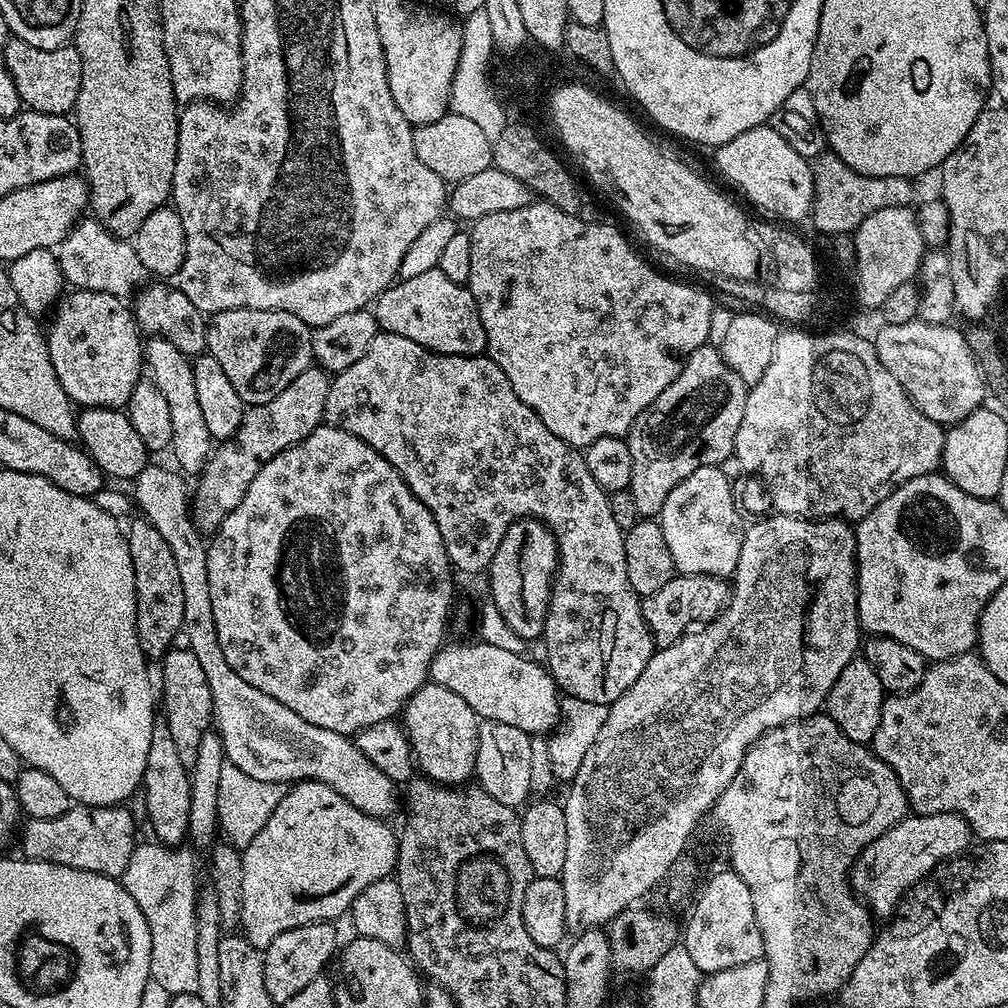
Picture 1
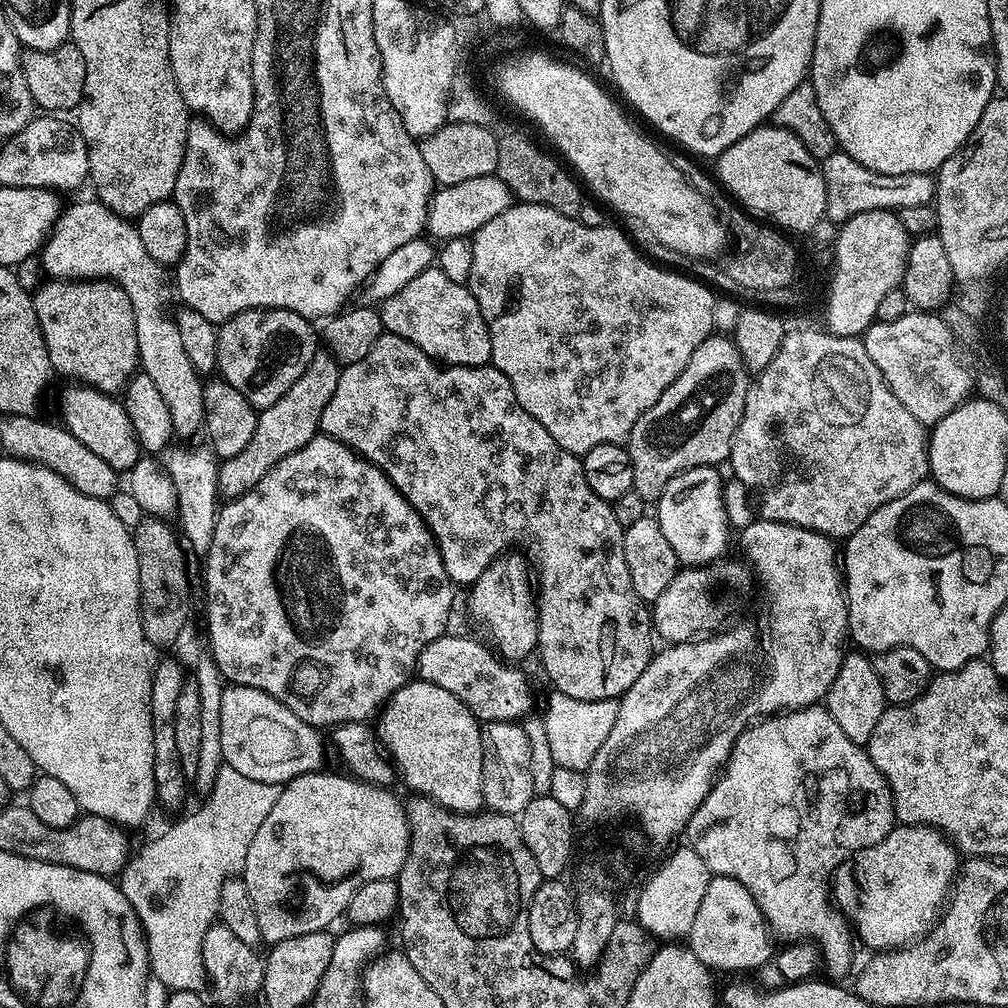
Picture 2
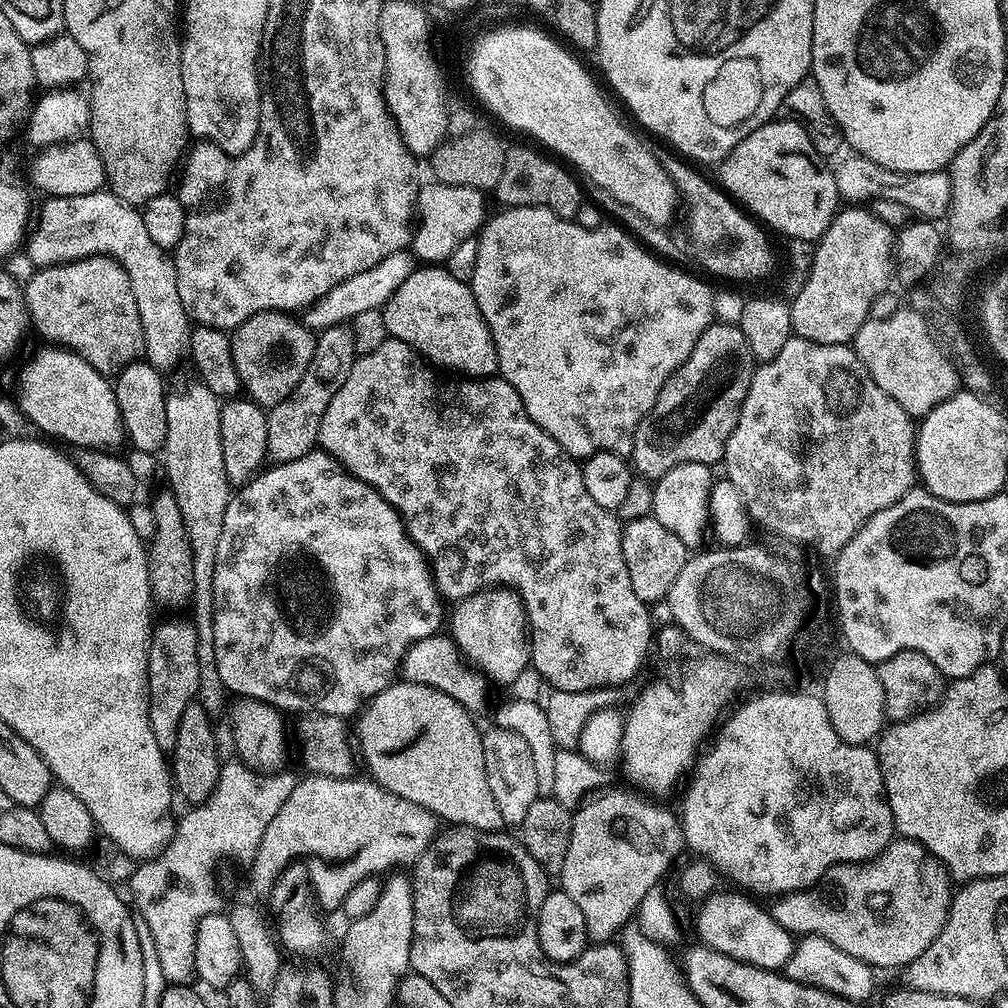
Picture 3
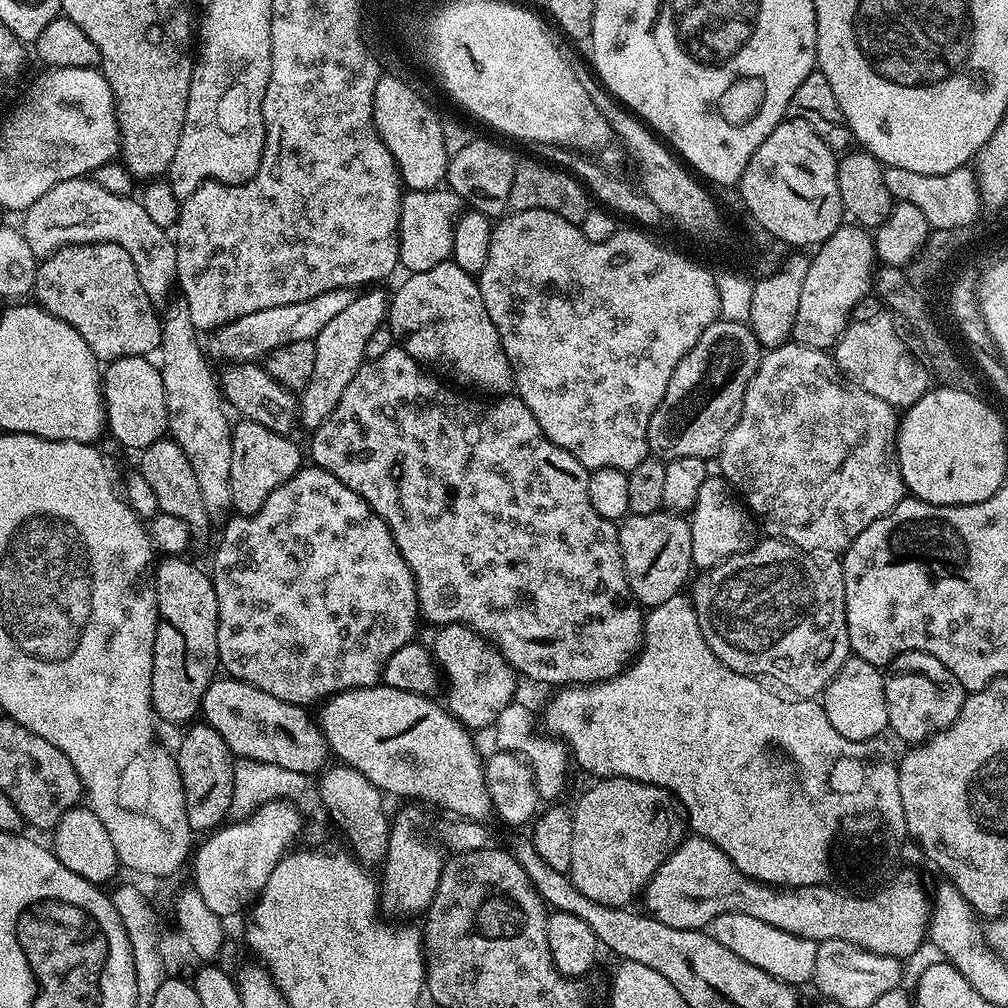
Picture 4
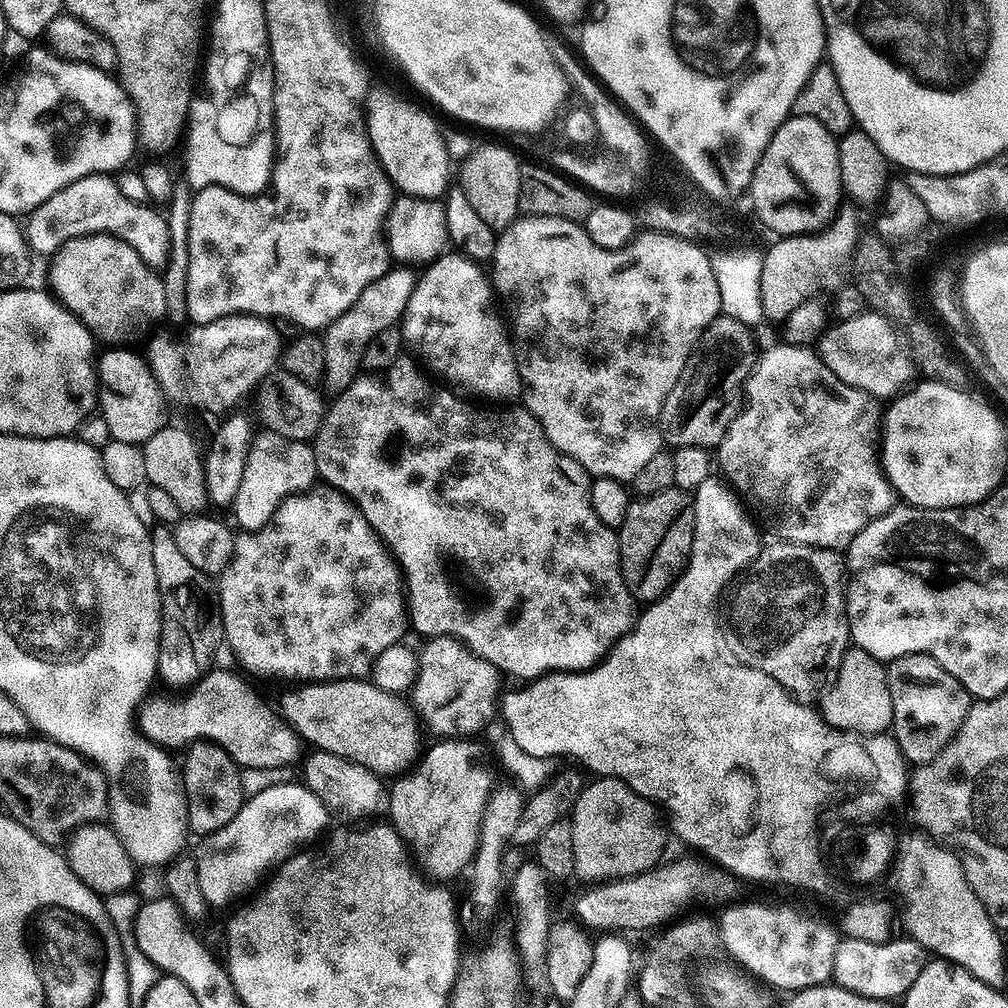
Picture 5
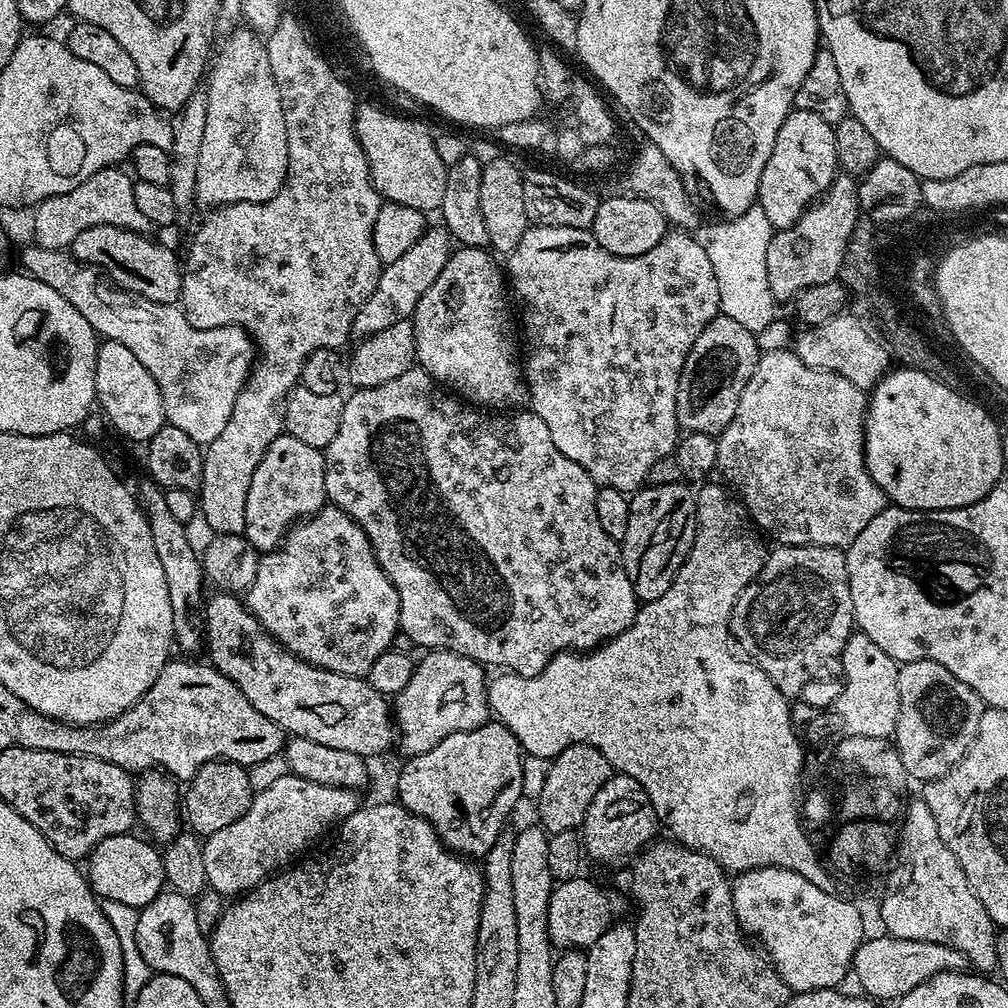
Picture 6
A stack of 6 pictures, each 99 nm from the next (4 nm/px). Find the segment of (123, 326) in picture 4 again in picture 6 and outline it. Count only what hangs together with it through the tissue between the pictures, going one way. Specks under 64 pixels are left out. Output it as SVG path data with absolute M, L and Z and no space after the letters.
M103 224L82 230L70 245L70 251L78 260L89 266L98 266L99 271L118 288L137 292L154 302L175 304L180 298L181 257L176 257L164 244L151 240L151 235L131 232L118 226Z

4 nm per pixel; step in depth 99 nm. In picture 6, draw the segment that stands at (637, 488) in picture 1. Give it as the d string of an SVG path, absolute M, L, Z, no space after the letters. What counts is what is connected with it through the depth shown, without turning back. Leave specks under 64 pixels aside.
M718 315L698 334L698 342L690 350L682 366L676 399L676 422L685 433L698 432L719 437L730 426L742 398L750 374L762 355L756 344L757 333L746 330L734 318Z

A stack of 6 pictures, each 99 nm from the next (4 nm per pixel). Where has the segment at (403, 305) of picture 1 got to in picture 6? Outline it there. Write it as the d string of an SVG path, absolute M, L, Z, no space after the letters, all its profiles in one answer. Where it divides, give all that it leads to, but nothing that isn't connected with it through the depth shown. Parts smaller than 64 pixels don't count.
M457 247L446 266L442 266L438 278L434 278L422 298L418 298L418 306L410 317L416 339L415 363L449 393L473 406L484 410L520 410L528 404L528 384L518 355L518 332L512 329L512 320L508 317L510 296L506 291L506 276L491 255L493 253L484 248Z

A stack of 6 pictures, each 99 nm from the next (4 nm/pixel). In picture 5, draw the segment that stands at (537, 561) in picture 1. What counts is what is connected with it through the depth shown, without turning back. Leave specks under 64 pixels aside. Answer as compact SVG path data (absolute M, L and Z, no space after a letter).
M434 636L423 643L424 649L421 647L418 652L420 669L410 693L411 703L436 738L472 738L495 716L497 719L501 672L454 636Z

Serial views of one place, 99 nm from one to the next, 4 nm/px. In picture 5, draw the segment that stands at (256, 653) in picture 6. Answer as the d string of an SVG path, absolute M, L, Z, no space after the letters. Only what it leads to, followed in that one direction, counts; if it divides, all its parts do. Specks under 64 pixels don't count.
M367 679L308 682L303 687L293 688L296 689L281 698L278 708L288 725L300 735L301 741L308 743L309 740L313 749L350 758L381 778L392 778L397 774L407 773L417 763L422 752L422 747L420 748L422 724L415 707L403 695L382 690Z

